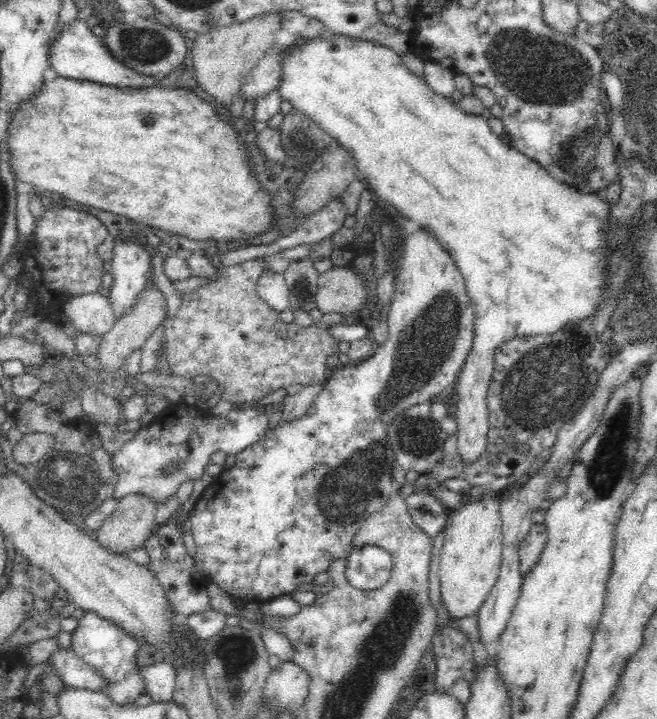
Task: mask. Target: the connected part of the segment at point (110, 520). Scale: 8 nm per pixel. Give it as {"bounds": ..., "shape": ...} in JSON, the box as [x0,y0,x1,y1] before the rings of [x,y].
{"bounds":[94,494,156,554],"shape":[[[125,494],[117,500],[114,512],[104,520],[102,526],[94,534],[94,538],[104,548],[118,554],[127,554],[132,549],[142,547],[156,527],[156,521],[154,521],[156,506],[156,501],[150,499],[148,495]]]}

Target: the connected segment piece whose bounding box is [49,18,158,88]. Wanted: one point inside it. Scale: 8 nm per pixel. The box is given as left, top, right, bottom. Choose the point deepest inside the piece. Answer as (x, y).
(76, 53)

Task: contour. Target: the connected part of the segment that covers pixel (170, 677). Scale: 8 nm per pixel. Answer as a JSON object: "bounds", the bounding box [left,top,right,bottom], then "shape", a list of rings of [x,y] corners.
{"bounds":[140,660,176,702],"shape":[[[170,660],[157,661],[149,666],[140,666],[140,673],[146,685],[146,694],[156,702],[173,700],[176,671]]]}

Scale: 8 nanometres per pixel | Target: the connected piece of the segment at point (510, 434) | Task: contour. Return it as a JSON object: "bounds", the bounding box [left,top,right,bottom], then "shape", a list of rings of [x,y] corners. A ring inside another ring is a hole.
{"bounds":[432,317,608,494],"shape":[[[592,317],[570,322],[562,326],[556,334],[528,336],[528,338],[510,338],[500,344],[494,352],[494,372],[487,391],[488,432],[484,452],[474,464],[463,464],[458,458],[457,434],[448,435],[439,464],[432,470],[437,482],[451,478],[463,479],[472,486],[504,494],[515,483],[525,483],[541,458],[550,450],[557,439],[558,431],[593,396],[598,384],[598,374],[608,365],[606,346],[599,339],[592,324]],[[516,446],[529,447],[527,453],[516,451]]]}

